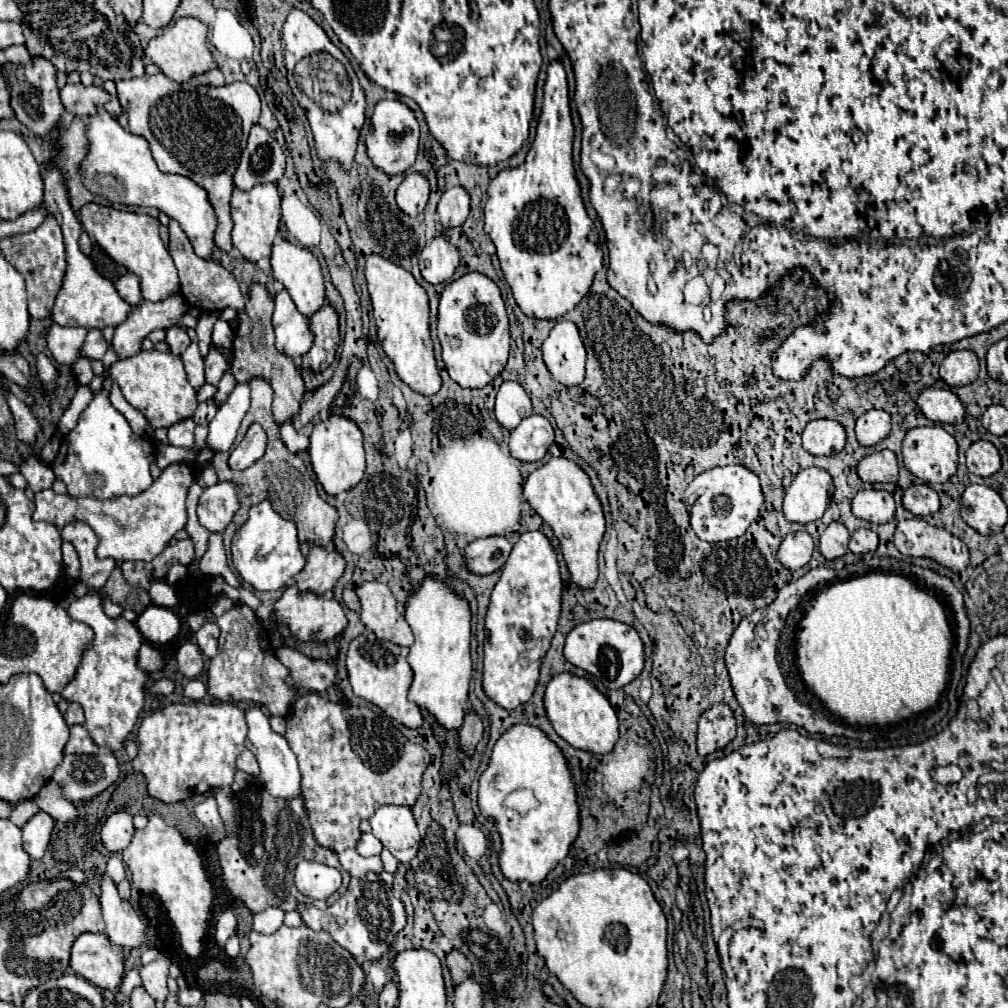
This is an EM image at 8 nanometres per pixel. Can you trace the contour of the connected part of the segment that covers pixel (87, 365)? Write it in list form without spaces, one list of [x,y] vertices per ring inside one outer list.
[[[81,359],[75,367],[73,367],[73,373],[77,377],[77,381],[81,385],[89,385],[91,379],[93,379],[93,371],[91,371],[91,361],[89,359]]]

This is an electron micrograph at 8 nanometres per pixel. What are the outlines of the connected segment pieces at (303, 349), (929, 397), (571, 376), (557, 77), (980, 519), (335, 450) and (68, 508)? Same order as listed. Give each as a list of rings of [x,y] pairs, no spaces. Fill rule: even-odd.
[[[279,291],[275,295],[275,311],[271,321],[275,327],[275,347],[279,353],[297,359],[311,349],[309,319],[299,315],[287,291]]]
[[[927,387],[921,391],[917,407],[923,411],[927,419],[933,423],[961,423],[965,419],[965,407],[961,405],[959,397],[941,387]]]
[[[573,323],[553,327],[543,347],[543,359],[553,379],[565,383],[565,387],[577,387],[583,383],[585,347]]]
[[[551,61],[549,69],[547,69],[547,76],[545,79],[545,97],[543,97],[543,111],[541,111],[541,117],[539,117],[539,123],[537,123],[537,137],[527,153],[527,159],[523,165],[515,167],[515,169],[505,169],[501,171],[491,183],[489,183],[489,189],[487,189],[487,205],[485,205],[485,233],[491,237],[493,245],[497,247],[497,257],[499,257],[499,263],[501,263],[501,271],[513,291],[513,297],[515,297],[515,303],[519,305],[519,309],[531,317],[531,319],[559,319],[563,317],[565,313],[569,313],[591,289],[591,283],[593,283],[593,277],[601,271],[603,267],[603,251],[599,249],[597,245],[597,231],[593,227],[593,221],[589,219],[587,211],[585,211],[585,205],[583,205],[583,199],[581,199],[581,189],[579,189],[579,183],[575,179],[575,169],[573,169],[573,157],[571,157],[571,151],[573,151],[573,121],[571,121],[571,109],[569,109],[569,91],[567,91],[567,77],[565,77],[565,69],[559,61]]]
[[[969,485],[963,493],[963,521],[981,535],[1001,533],[1007,523],[1007,507],[997,491],[985,485]]]
[[[331,415],[323,423],[317,423],[311,433],[311,445],[309,445],[309,459],[315,471],[317,481],[325,489],[327,495],[335,497],[341,491],[353,489],[365,473],[365,451],[363,451],[363,435],[359,427],[347,419]]]
[[[173,463],[167,467],[159,479],[153,481],[153,485],[135,495],[135,497],[119,497],[111,501],[101,501],[101,499],[71,499],[69,495],[57,495],[51,489],[45,489],[35,495],[35,521],[45,521],[55,525],[57,529],[63,529],[67,523],[73,521],[83,521],[87,523],[97,539],[97,557],[105,559],[111,557],[115,561],[151,561],[159,553],[165,551],[169,541],[175,537],[179,529],[185,527],[187,523],[187,509],[185,509],[185,497],[189,485],[195,481],[197,469],[187,463]]]

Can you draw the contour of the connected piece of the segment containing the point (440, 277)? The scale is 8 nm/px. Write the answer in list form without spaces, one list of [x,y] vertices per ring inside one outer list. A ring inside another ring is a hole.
[[[435,237],[419,255],[419,269],[427,283],[445,283],[459,267],[459,251],[445,237]]]

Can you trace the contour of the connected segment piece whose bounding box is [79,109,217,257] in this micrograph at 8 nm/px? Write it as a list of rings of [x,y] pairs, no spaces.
[[[97,109],[97,113],[85,121],[85,133],[89,151],[79,163],[79,171],[83,177],[83,185],[91,193],[101,195],[113,203],[155,207],[167,213],[181,225],[199,257],[211,255],[211,251],[215,249],[213,233],[217,227],[217,219],[215,211],[211,211],[211,203],[207,203],[207,191],[203,191],[203,187],[183,175],[167,175],[159,171],[155,167],[155,161],[151,159],[147,141],[123,129],[105,109]]]

